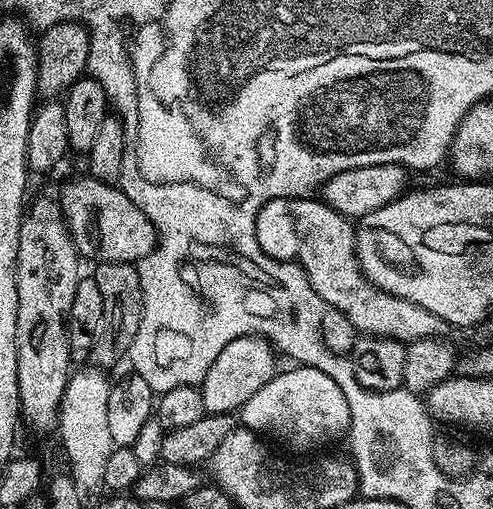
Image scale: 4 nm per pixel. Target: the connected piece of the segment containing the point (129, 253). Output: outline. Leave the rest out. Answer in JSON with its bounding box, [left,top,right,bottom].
[57,177,157,264]

